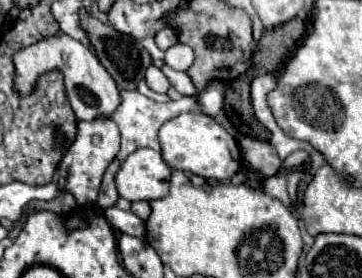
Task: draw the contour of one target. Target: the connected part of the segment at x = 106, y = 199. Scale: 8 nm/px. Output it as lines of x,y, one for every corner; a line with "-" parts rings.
113,159
113,163
105,171
105,177
103,177
103,183
101,183
101,189
99,189
99,199
97,199
97,205
101,205
103,209
113,207
119,199
119,193
117,193
117,187
115,187
115,175
119,171
119,165
121,165
121,161

